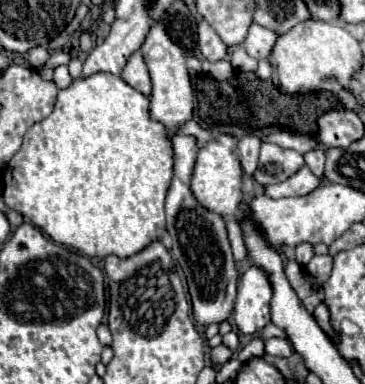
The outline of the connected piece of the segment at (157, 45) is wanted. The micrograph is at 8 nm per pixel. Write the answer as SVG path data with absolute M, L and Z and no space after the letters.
M158 20L144 40L142 54L144 54L144 62L148 64L150 78L152 78L150 118L160 122L170 134L176 134L192 118L192 110L194 110L194 94L192 94L190 76L186 72L184 52L178 44L170 40L170 36L164 30L164 24Z

